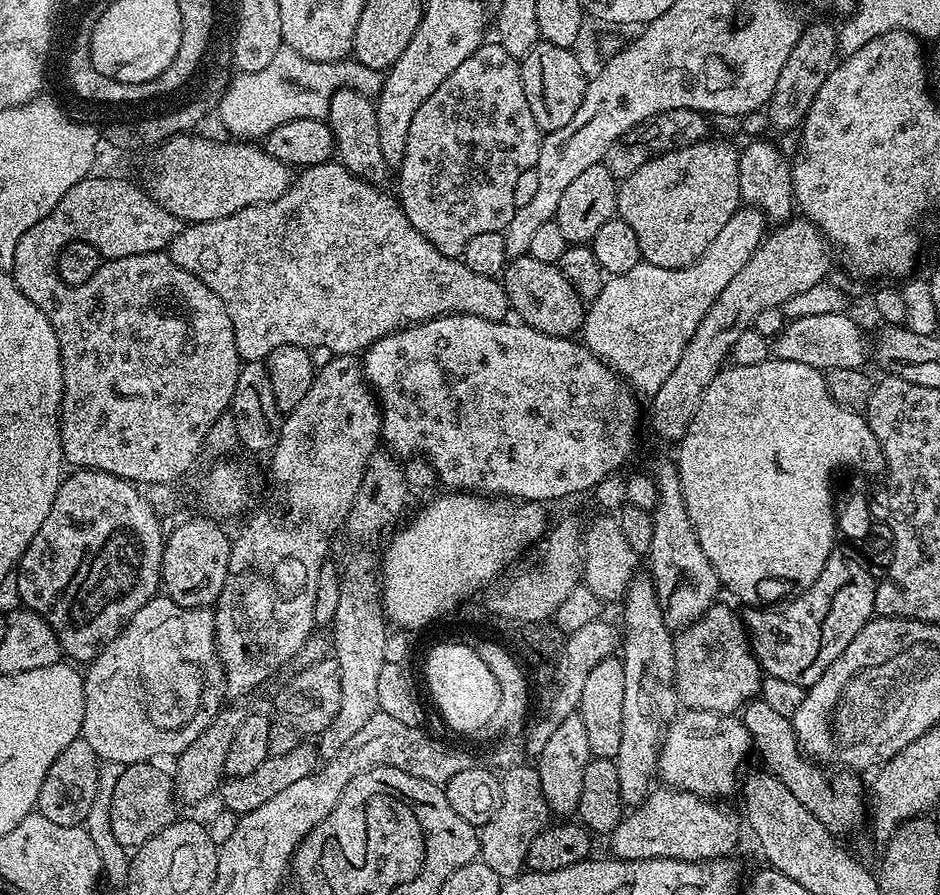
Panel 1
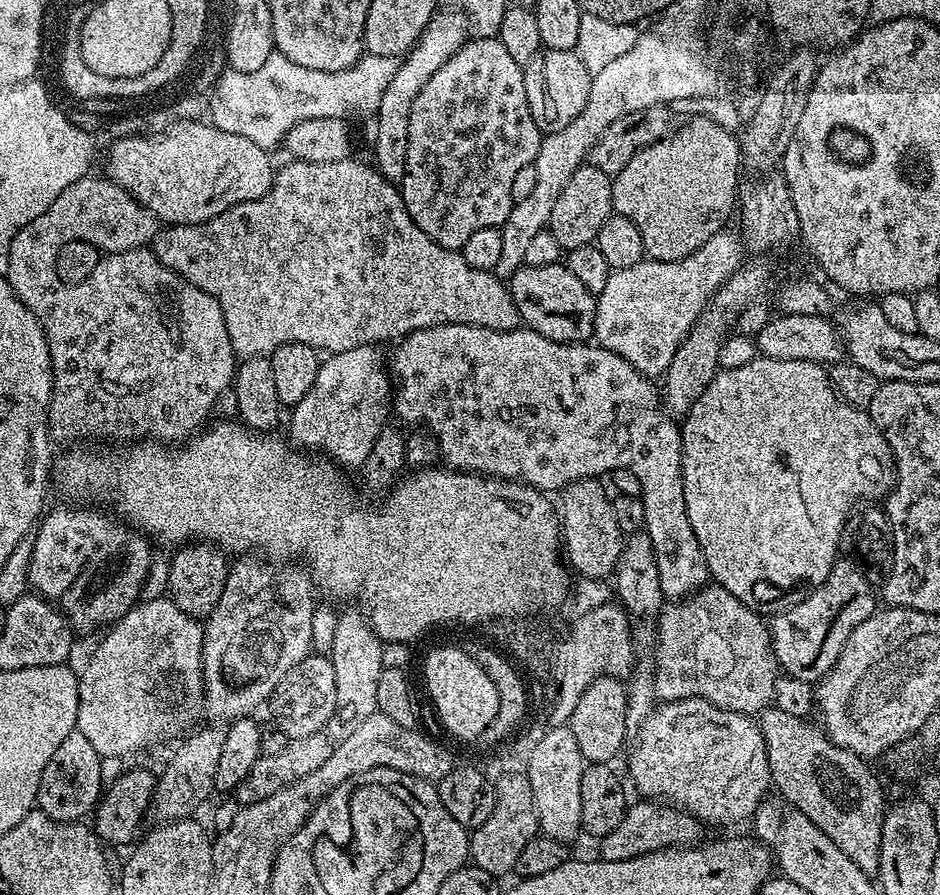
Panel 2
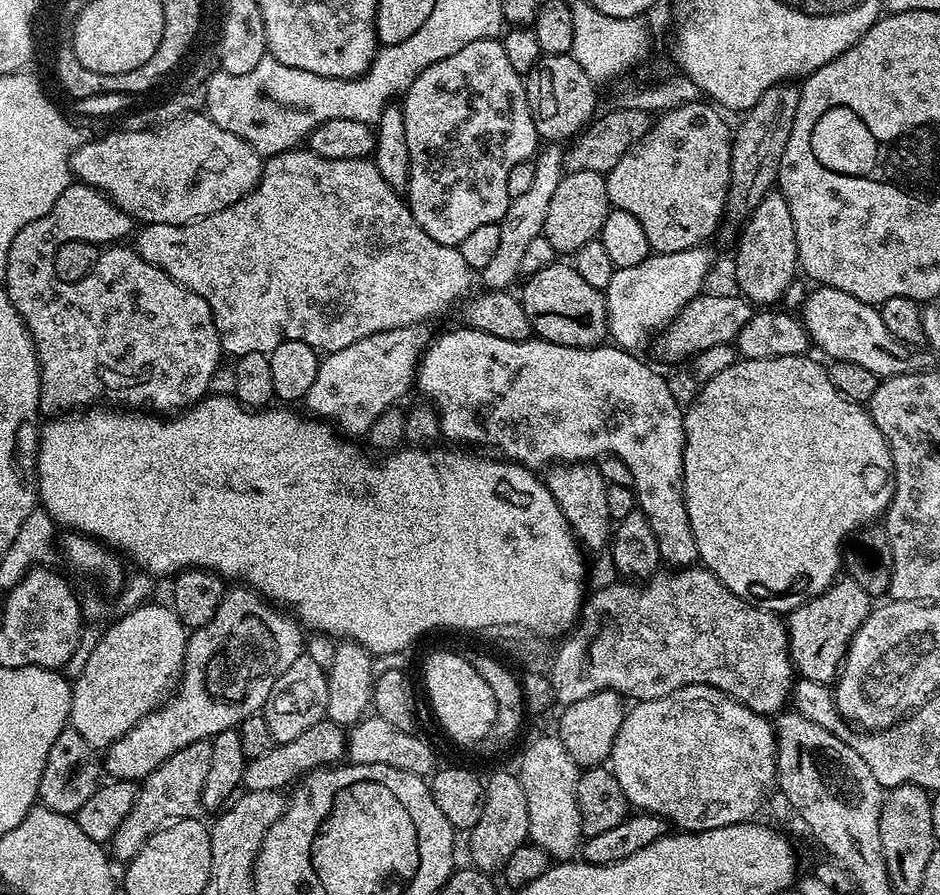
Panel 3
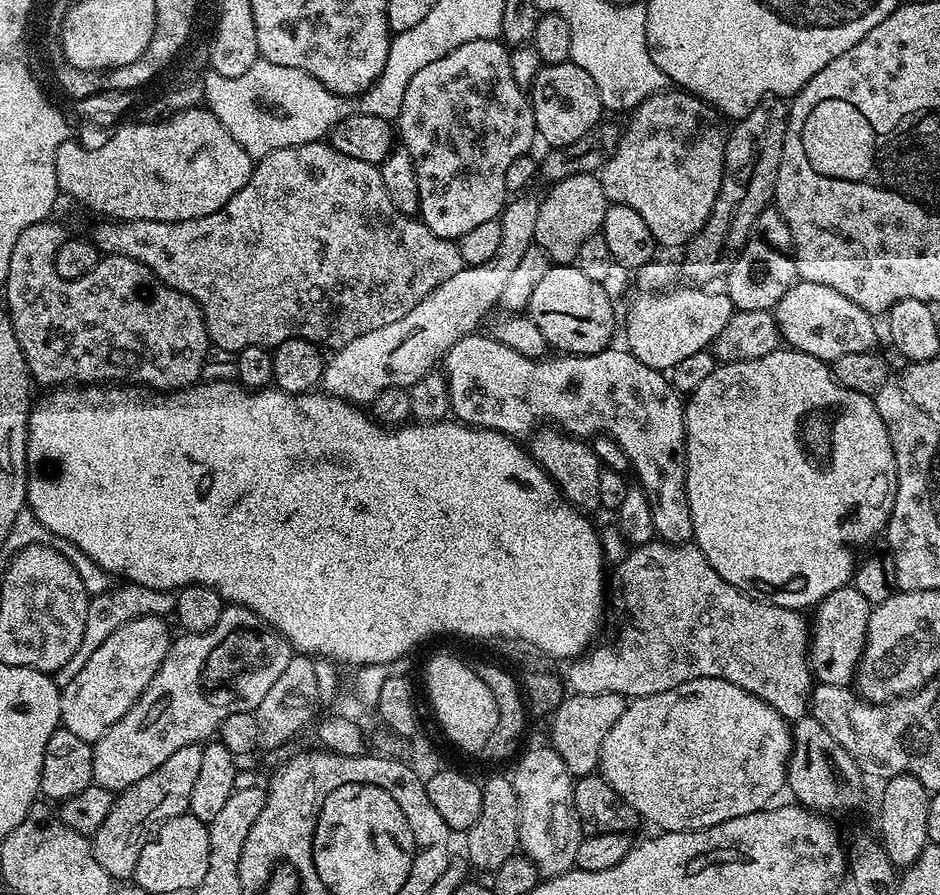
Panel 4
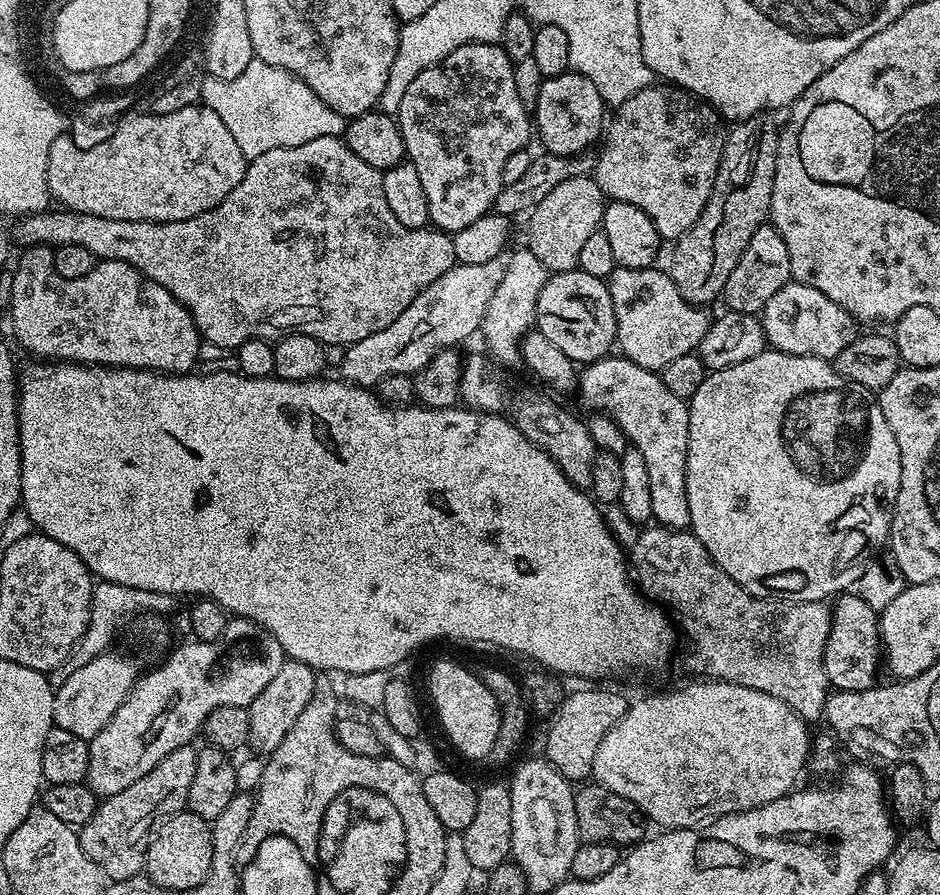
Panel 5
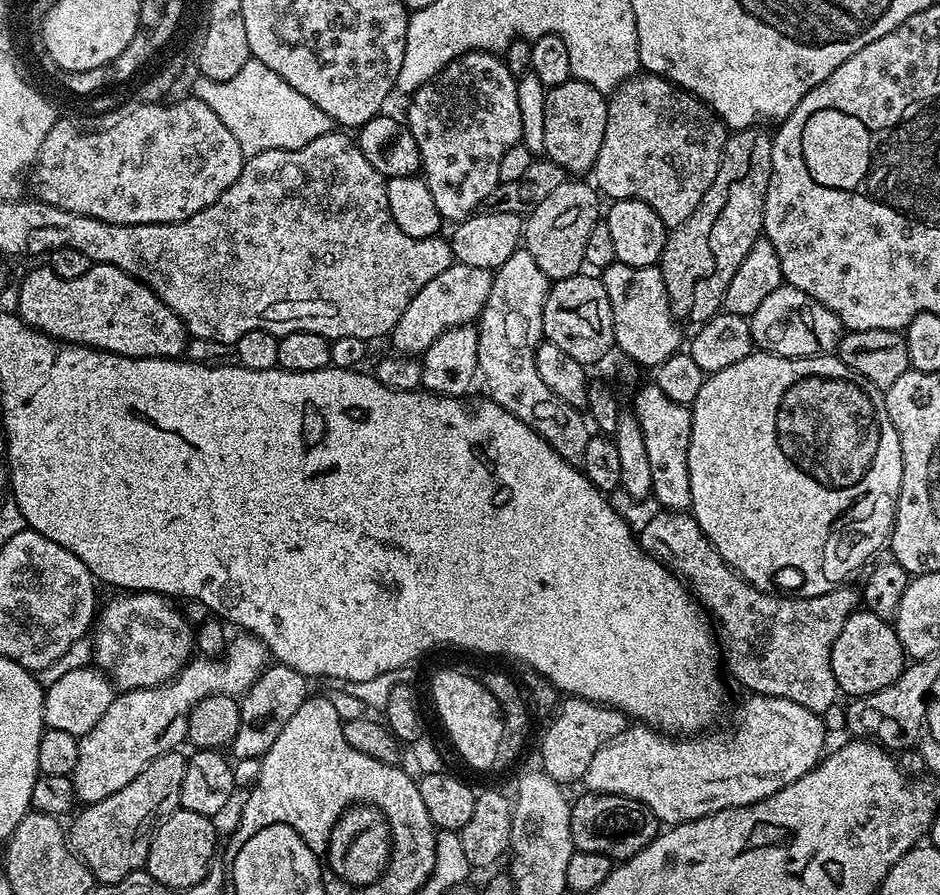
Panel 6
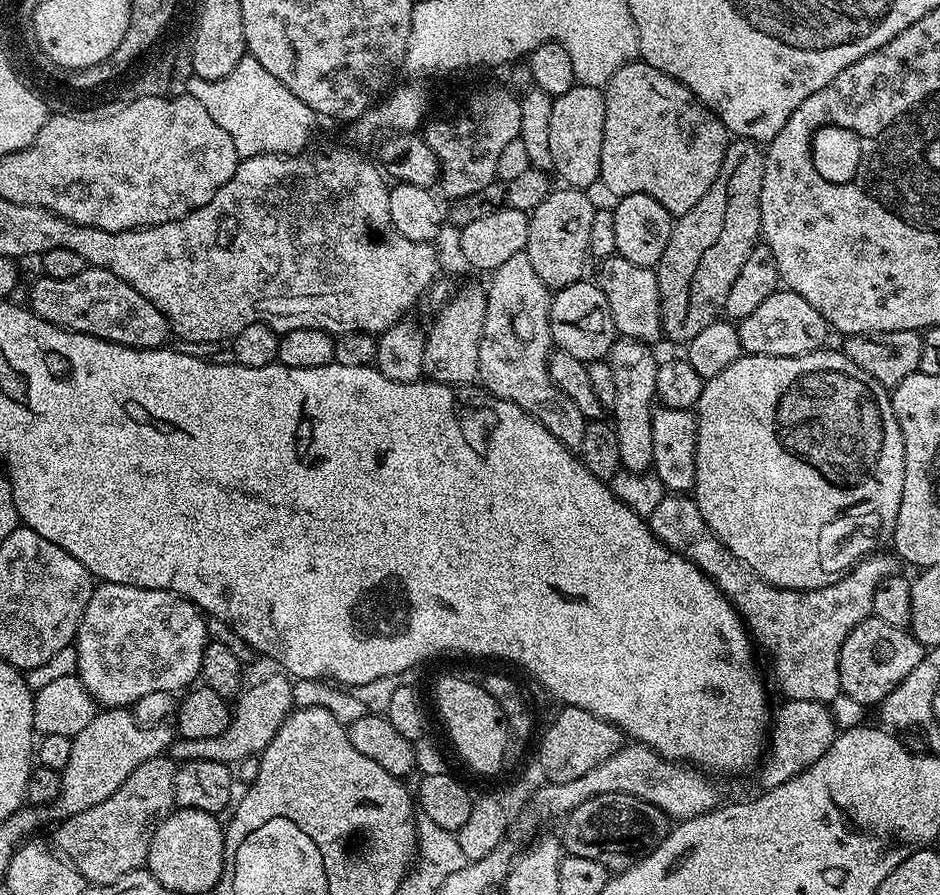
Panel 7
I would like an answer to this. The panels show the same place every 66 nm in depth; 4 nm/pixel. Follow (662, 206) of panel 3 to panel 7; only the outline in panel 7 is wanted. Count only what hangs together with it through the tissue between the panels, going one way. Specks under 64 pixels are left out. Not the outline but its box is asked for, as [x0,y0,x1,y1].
[599,58,730,218]

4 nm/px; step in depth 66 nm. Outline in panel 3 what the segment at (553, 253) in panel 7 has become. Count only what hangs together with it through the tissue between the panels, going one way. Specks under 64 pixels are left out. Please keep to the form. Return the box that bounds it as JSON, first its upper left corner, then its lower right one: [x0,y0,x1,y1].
[543,170,610,254]

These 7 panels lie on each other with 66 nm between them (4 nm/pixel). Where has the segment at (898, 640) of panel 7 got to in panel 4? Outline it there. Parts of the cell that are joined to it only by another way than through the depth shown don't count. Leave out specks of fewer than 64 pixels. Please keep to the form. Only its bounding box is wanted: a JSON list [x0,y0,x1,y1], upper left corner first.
[810,586,873,686]

